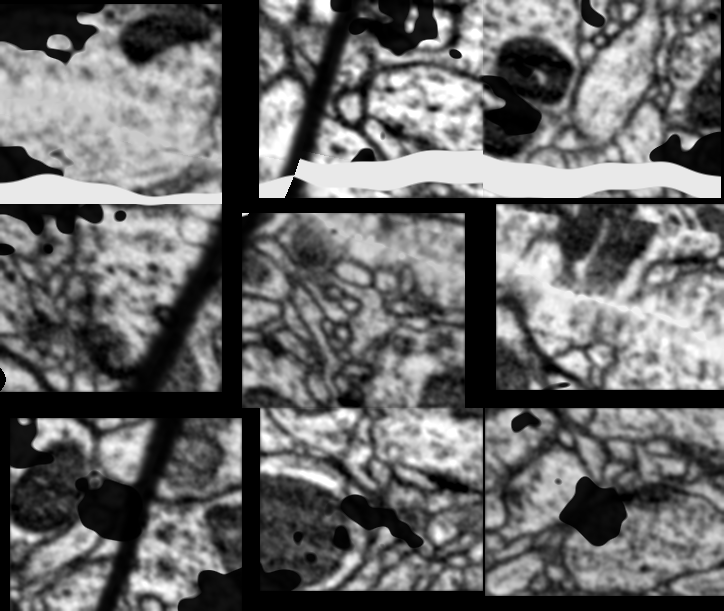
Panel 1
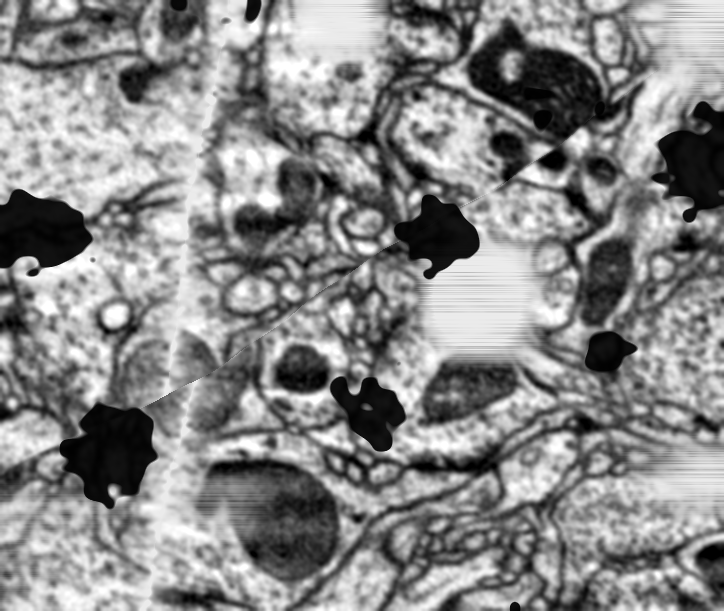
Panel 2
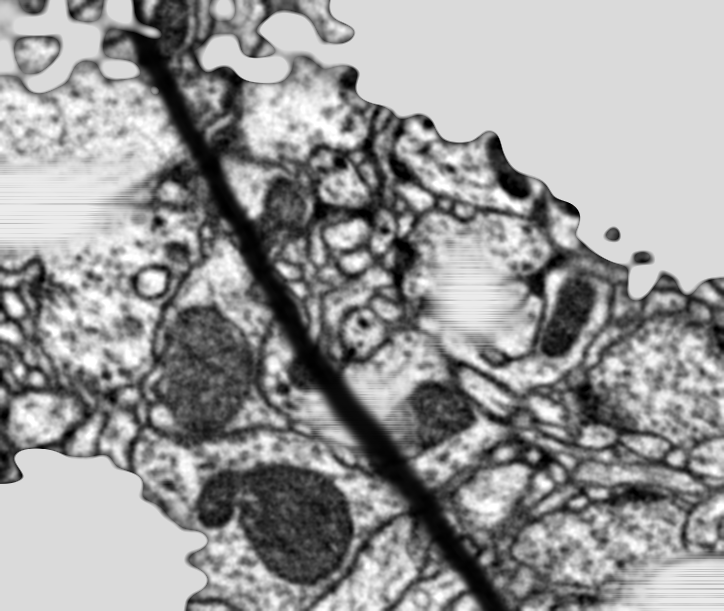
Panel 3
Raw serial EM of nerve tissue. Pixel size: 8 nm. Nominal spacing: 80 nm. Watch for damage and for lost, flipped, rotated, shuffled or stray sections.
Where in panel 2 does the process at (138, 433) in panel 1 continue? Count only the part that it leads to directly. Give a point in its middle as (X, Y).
(26, 440)

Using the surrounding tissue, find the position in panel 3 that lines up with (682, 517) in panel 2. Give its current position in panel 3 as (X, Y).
(649, 546)

